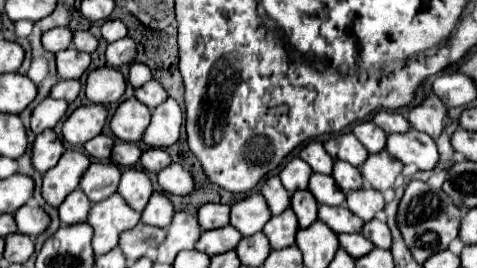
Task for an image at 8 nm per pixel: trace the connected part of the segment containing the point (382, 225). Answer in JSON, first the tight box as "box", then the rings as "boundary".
{"box":[360,220,392,250],"boundary":[[[370,220],[370,222],[366,222],[360,234],[362,234],[364,238],[368,238],[376,248],[388,250],[390,244],[392,244],[390,230],[388,230],[386,222],[382,222],[382,220]]]}

